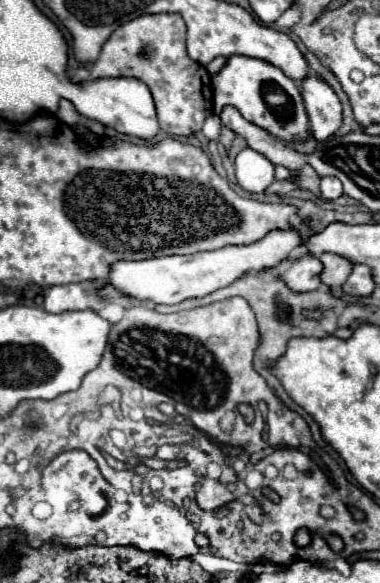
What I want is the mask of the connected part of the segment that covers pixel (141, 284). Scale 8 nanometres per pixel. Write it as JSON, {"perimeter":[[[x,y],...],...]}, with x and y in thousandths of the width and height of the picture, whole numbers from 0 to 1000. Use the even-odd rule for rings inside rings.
{"perimeter":[[[716,395],[695,412],[658,422],[589,422],[558,432],[516,432],[500,439],[426,439],[395,446],[316,446],[289,456],[284,480],[311,504],[358,511],[368,518],[405,521],[468,521],[489,511],[542,508],[574,494],[600,491],[632,477],[647,463],[721,460],[732,456],[774,422],[789,422],[795,408],[779,395]]]}

